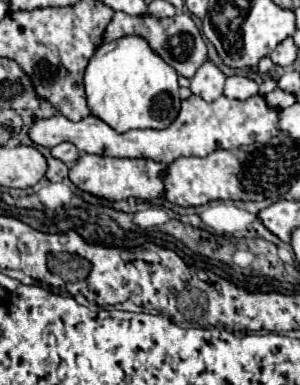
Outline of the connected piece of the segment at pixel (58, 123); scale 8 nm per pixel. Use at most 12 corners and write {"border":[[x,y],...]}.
{"border":[[193,95],[161,131],[115,133],[89,115],[37,119],[37,147],[171,163],[275,137],[261,95]]}

